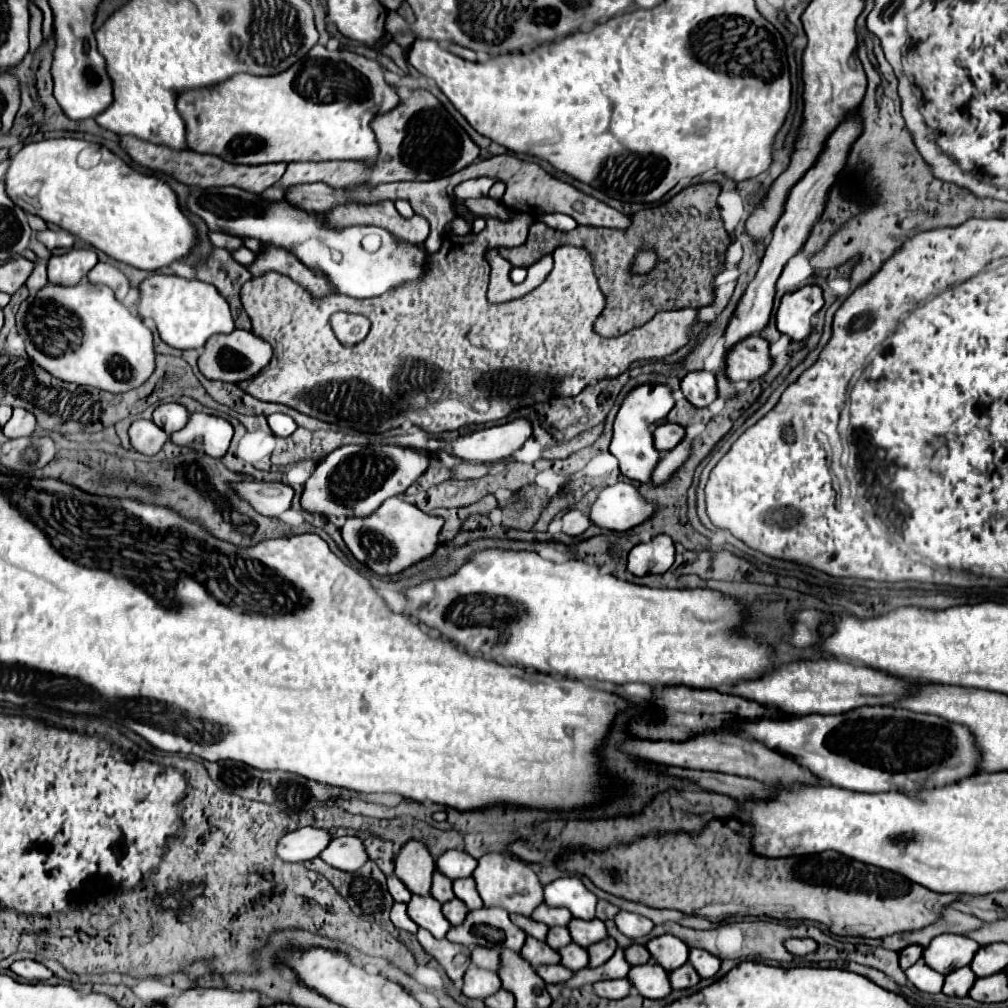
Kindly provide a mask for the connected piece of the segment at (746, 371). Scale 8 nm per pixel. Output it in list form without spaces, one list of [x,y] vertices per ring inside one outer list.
[[[761,336],[747,338],[741,346],[733,348],[729,354],[729,376],[733,382],[753,382],[765,376],[773,366],[773,358],[769,354],[769,342]]]

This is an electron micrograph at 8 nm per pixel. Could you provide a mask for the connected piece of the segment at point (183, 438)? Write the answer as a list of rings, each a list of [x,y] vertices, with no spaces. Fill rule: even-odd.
[[[191,414],[185,430],[171,436],[175,444],[191,446],[213,458],[221,458],[227,452],[231,438],[233,426],[227,420],[209,414]]]

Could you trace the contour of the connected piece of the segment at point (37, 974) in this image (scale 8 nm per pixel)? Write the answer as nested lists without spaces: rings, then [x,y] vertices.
[[[19,960],[19,962],[13,962],[11,964],[11,970],[21,976],[21,978],[27,978],[27,980],[33,980],[33,982],[45,982],[53,976],[51,970],[47,970],[41,962],[35,962],[35,960]]]

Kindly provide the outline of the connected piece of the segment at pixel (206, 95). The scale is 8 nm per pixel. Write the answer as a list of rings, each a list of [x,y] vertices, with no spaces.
[[[315,46],[307,58],[303,58],[301,62],[297,62],[297,66],[291,66],[289,70],[285,70],[283,74],[277,76],[251,76],[251,74],[237,74],[237,78],[231,78],[229,82],[225,82],[225,86],[217,86],[217,90],[191,90],[191,92],[181,92],[181,98],[177,102],[177,110],[181,114],[181,118],[185,120],[187,126],[187,142],[189,148],[193,152],[207,152],[207,154],[215,154],[221,156],[227,162],[233,164],[269,164],[269,162],[321,162],[321,160],[353,160],[353,162],[365,162],[367,166],[373,166],[377,162],[377,154],[379,154],[379,146],[375,140],[375,134],[371,130],[371,122],[375,116],[385,114],[389,110],[393,110],[401,98],[395,92],[395,88],[391,84],[387,84],[385,80],[385,68],[371,58],[365,58],[361,54],[349,52],[349,50],[327,50],[325,46]]]

